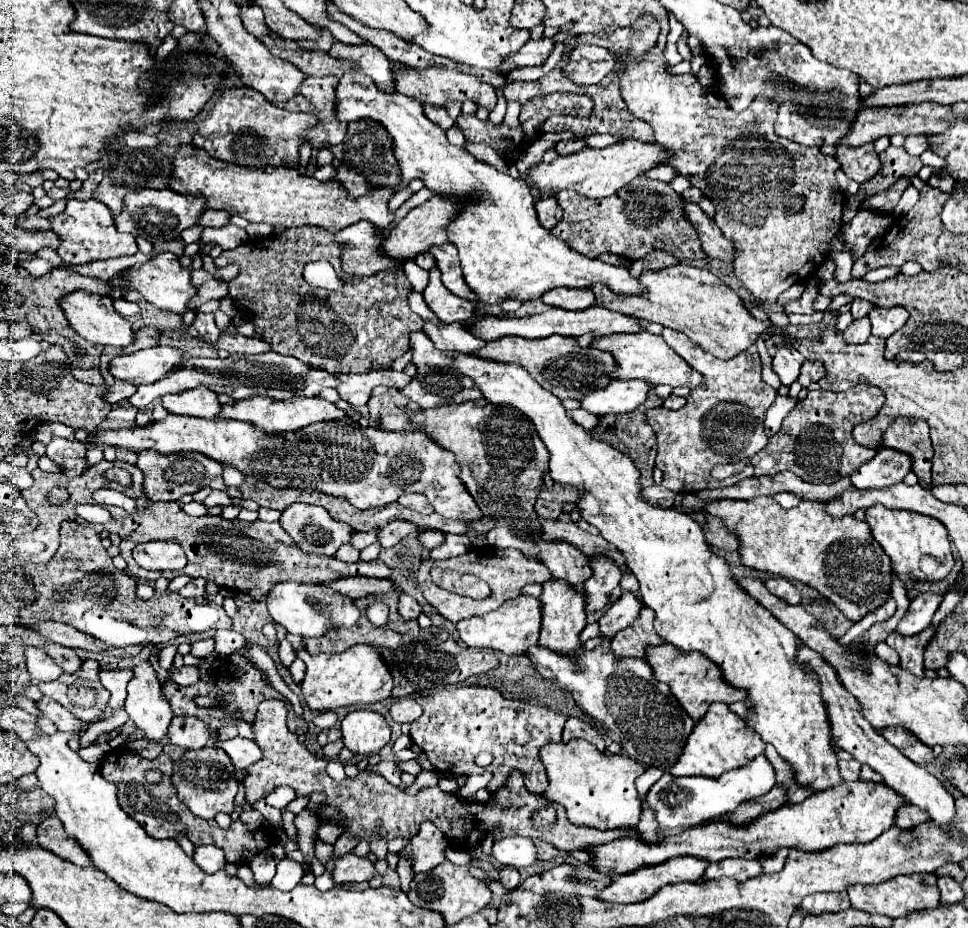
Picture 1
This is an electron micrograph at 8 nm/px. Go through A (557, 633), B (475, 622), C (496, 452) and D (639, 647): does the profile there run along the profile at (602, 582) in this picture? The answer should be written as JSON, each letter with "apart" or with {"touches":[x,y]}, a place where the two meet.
{"A":{"touches":[583,599]},"B":"apart","C":{"touches":[590,576]},"D":"apart"}

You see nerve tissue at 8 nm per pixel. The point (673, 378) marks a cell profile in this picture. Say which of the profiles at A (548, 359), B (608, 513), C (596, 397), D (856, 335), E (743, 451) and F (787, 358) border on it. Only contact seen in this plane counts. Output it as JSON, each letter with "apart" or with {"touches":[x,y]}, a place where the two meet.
{"A":{"touches":[610,355]},"B":"apart","C":{"touches":[632,379]},"D":"apart","E":{"touches":[684,361]},"F":"apart"}

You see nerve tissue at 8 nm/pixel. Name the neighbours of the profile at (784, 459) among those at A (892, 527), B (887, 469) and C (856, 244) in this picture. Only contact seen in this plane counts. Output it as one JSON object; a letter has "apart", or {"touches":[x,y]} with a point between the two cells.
{"A":"apart","B":{"touches":[863,463]},"C":"apart"}

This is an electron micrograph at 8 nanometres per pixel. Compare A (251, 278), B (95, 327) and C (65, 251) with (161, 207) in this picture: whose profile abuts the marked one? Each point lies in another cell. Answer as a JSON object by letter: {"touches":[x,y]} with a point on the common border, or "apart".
{"A":"apart","B":"apart","C":{"touches":[122,232]}}

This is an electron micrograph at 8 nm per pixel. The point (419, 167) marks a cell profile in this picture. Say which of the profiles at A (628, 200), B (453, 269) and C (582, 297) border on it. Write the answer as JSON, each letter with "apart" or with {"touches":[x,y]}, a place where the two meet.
{"A":{"touches":[569,246]},"B":{"touches":[461,271]},"C":{"touches":[566,287]}}

